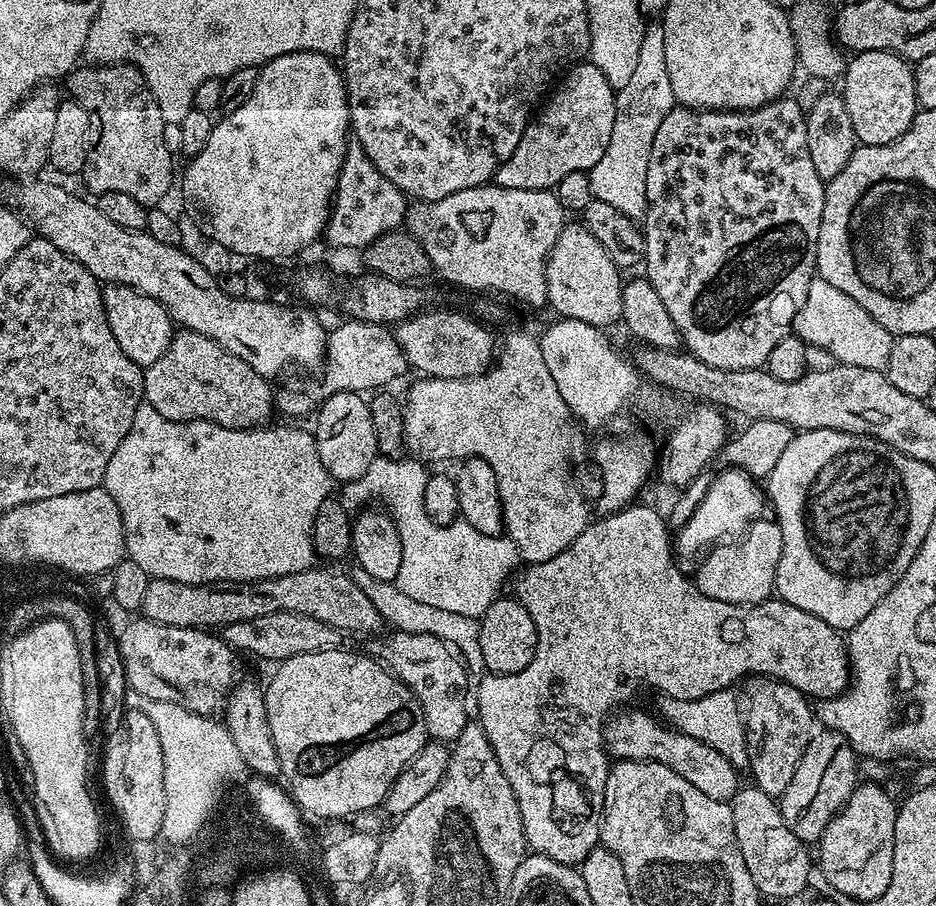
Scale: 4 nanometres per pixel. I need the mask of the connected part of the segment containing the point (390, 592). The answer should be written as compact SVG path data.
M361 571L355 573L354 579L358 586L364 588L366 598L370 598L370 602L374 602L374 610L378 610L381 621L389 629L406 634L428 634L438 638L447 648L452 649L460 663L473 677L480 678L485 675L486 669L482 662L482 642L478 642L480 625L473 617L466 614L453 614L450 610L441 610L439 606L417 602L407 594L402 594L402 590L396 583L371 580L367 574Z

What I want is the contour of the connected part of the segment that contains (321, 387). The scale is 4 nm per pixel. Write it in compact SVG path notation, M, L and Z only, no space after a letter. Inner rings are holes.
M351 318L345 321L345 324L327 333L324 359L319 369L320 380L286 381L284 389L281 392L279 389L274 396L274 404L279 411L281 408L288 416L311 417L329 396L339 392L368 394L373 390L384 390L392 386L388 384L394 383L404 371L409 371L408 359L402 354L391 327Z

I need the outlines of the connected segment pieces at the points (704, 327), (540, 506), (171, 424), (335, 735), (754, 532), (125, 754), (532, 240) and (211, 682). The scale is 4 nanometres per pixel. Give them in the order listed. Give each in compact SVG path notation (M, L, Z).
M781 98L771 100L760 108L751 108L745 112L714 112L706 108L685 108L673 106L670 114L662 118L658 134L654 134L654 146L650 146L650 158L646 166L646 198L648 209L642 217L644 233L644 258L646 278L658 290L662 306L674 318L683 347L697 356L706 366L725 368L726 370L746 370L764 368L770 358L770 350L778 346L783 336L789 335L795 325L796 315L806 302L810 282L817 275L816 243L824 205L825 181L818 178L814 171L814 161L810 158L810 146L806 138L806 112L796 100Z
M528 332L510 333L505 338L504 345L501 348L499 345L498 359L481 376L466 378L465 380L420 378L420 381L409 390L408 401L405 399L402 407L404 410L404 446L415 459L425 462L431 462L431 460L461 462L471 456L477 456L480 459L485 459L490 464L497 478L498 490L501 496L501 508L504 511L503 531L508 539L516 543L516 547L520 549L521 561L528 564L550 562L550 558L562 554L562 550L566 550L574 542L574 538L578 538L578 534L582 534L588 529L590 523L588 508L584 505L583 494L576 489L576 484L572 481L572 459L584 448L584 436L580 433L582 428L574 419L572 411L566 406L566 402L562 402L562 394L558 394L558 386L554 386L554 377L550 375L550 369L547 368L546 362L542 359L540 341L535 335L531 336Z
M142 402L134 414L134 422L122 438L122 446L114 450L114 458L106 466L106 474L102 487L114 498L118 510L122 514L124 527L124 551L127 559L138 562L142 570L153 580L169 580L186 584L213 584L219 580L277 580L286 574L298 574L313 567L317 563L316 547L312 544L314 530L314 514L318 514L318 506L329 499L328 492L334 487L334 481L328 475L326 466L322 466L322 458L318 458L316 438L311 431L304 428L227 428L205 420L171 420L162 418L154 406Z
M340 646L323 648L320 652L298 654L289 660L279 661L275 665L276 673L273 674L272 681L269 682L268 688L266 684L263 689L266 718L270 722L270 738L274 738L274 750L278 750L278 762L283 779L288 779L287 791L302 813L309 817L317 816L320 820L336 820L339 816L352 818L357 812L379 809L386 798L388 787L396 781L398 774L402 774L404 767L424 749L425 744L430 740L428 727L416 695L371 655L359 656L356 652L343 652L342 649L343 647Z
M759 518L749 526L738 542L720 543L713 547L699 561L700 569L694 575L694 582L702 594L710 598L718 598L718 602L730 602L731 604L760 604L769 599L776 591L776 575L778 574L778 562L782 558L782 530L780 525L771 519Z
M132 706L125 711L124 723L115 733L112 745L104 752L104 792L112 803L114 811L120 815L120 824L132 840L152 840L162 833L162 818L166 814L166 782L162 766L162 742L158 739L158 730L150 722L147 712L139 706Z
M481 186L458 190L450 198L413 203L406 231L426 250L432 272L446 283L470 292L496 290L508 300L540 308L548 304L548 255L565 223L566 213L555 191Z
M143 618L129 620L118 632L118 639L128 687L133 693L158 698L158 702L174 702L199 716L212 718L223 713L228 693L238 680L237 653L223 638L203 628L162 626Z

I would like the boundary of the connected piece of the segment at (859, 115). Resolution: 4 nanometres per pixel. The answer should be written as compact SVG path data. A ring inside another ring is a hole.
M858 52L847 61L842 95L860 144L889 144L906 134L918 111L912 70L913 65L895 52Z

